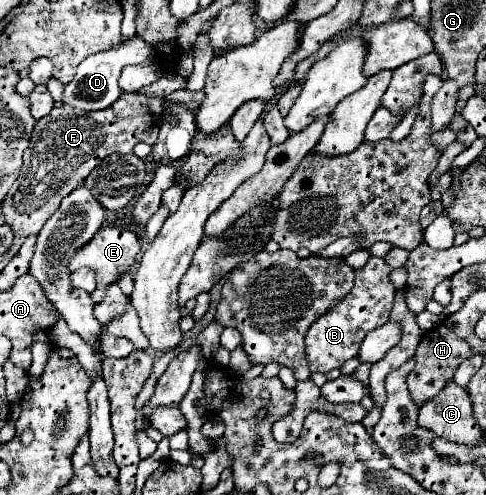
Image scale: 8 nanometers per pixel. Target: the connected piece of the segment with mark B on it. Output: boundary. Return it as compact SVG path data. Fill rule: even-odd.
M370 257L370 261L356 271L354 287L346 299L342 299L336 307L332 307L326 315L322 315L306 335L306 353L310 371L316 373L330 373L344 365L344 361L352 359L360 351L360 343L364 341L366 333L384 325L392 311L394 301L394 285L390 283L392 267L382 257Z

